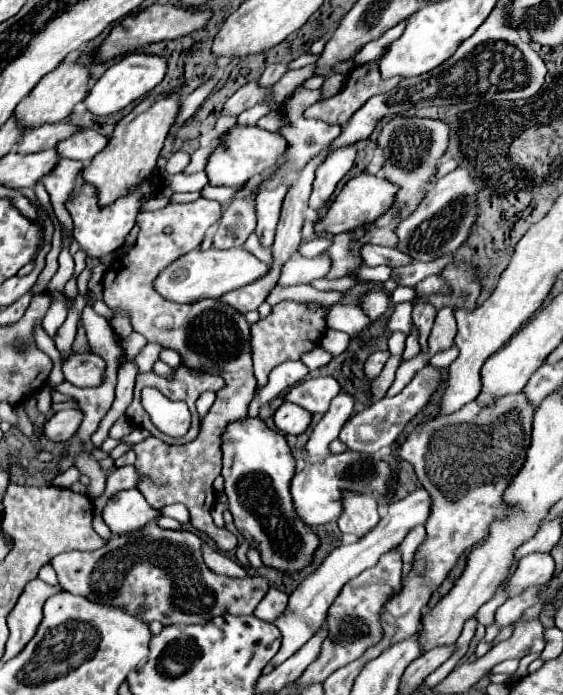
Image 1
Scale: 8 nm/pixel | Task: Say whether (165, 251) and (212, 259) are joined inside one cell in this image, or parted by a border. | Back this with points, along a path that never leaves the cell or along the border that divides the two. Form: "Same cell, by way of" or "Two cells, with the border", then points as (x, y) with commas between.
Two cells, with the border (200, 248), (190, 251), (187, 255), (180, 257), (170, 266), (167, 266), (154, 281), (154, 287), (158, 290)

